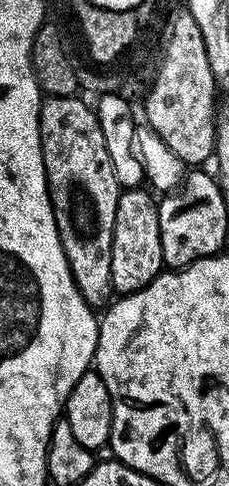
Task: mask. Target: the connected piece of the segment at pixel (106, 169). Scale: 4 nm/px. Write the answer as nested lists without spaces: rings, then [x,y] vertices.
[[[75,95],[44,98],[39,109],[39,132],[47,190],[51,193],[51,208],[61,237],[61,249],[65,251],[81,297],[85,297],[91,308],[99,309],[113,295],[109,261],[113,245],[113,221],[117,217],[121,188],[113,173],[113,161],[109,161],[109,149],[95,116],[95,108],[90,102],[79,98]]]

